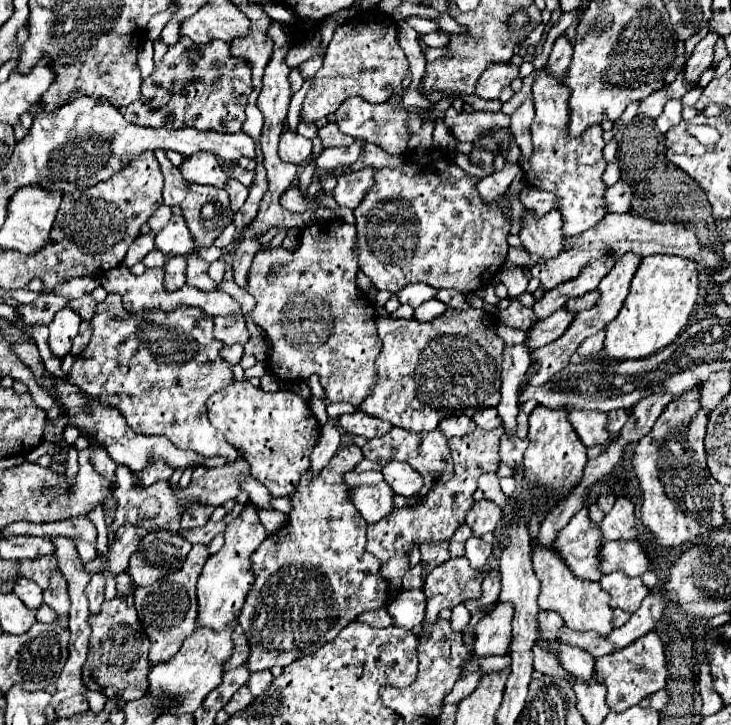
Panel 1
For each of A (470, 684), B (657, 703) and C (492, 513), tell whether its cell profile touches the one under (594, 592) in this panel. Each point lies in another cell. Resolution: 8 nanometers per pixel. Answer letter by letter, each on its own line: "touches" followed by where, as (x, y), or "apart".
A: apart
B: apart
C: apart

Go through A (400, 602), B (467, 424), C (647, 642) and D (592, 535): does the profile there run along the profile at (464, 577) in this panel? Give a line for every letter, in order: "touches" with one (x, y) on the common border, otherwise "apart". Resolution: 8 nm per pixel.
A: touches (425, 604)
B: apart
C: apart
D: apart

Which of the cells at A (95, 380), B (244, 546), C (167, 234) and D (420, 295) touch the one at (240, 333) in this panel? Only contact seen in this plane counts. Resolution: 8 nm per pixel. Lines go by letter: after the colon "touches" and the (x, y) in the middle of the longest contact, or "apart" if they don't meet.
A: touches (214, 333)
B: apart
C: apart
D: apart

